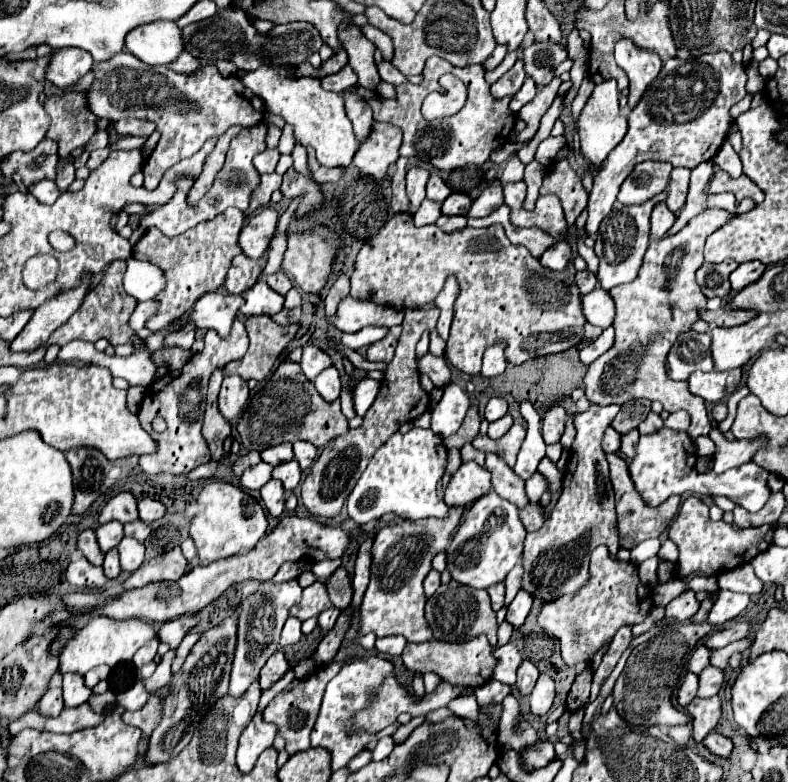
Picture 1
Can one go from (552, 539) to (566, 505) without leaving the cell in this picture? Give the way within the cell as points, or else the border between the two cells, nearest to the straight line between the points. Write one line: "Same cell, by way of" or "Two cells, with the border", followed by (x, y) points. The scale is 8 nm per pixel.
Same cell, by way of (551, 530)

